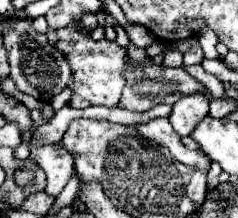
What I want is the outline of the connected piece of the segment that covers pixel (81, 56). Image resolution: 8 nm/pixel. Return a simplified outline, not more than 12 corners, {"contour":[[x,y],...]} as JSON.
{"contour":[[82,23],[46,33],[72,69],[70,105],[116,107],[126,49]]}

